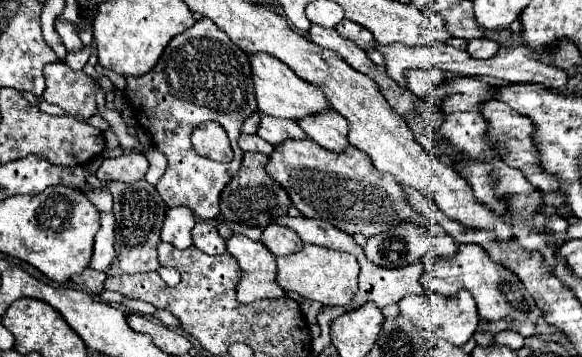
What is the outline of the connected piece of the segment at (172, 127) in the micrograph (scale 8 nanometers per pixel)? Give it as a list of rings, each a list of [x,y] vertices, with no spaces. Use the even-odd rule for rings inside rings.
[[[200,18],[200,20],[196,20],[196,24],[192,28],[178,34],[176,38],[172,38],[172,42],[166,46],[164,54],[160,56],[158,64],[148,74],[126,76],[126,96],[130,100],[130,106],[134,110],[134,116],[140,122],[140,126],[150,134],[152,144],[158,146],[158,150],[168,158],[168,168],[166,168],[164,176],[160,178],[160,182],[156,184],[156,190],[158,190],[160,198],[164,200],[164,204],[168,208],[188,206],[196,216],[200,216],[204,220],[214,220],[220,214],[220,208],[218,208],[220,192],[230,182],[230,178],[236,176],[240,162],[242,162],[244,152],[236,144],[236,140],[240,136],[240,126],[252,112],[258,110],[246,54],[240,48],[228,48],[228,36],[212,20]],[[206,120],[214,120],[226,130],[232,150],[234,150],[234,158],[228,164],[206,160],[194,152],[194,148],[190,144],[190,132]]]

